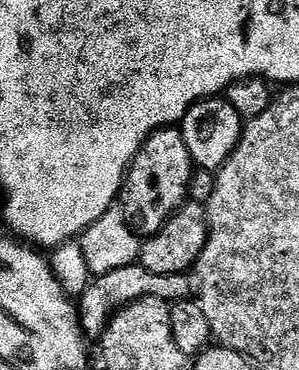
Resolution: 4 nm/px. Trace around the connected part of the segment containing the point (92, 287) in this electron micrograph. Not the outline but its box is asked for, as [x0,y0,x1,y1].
[77,261,193,341]

